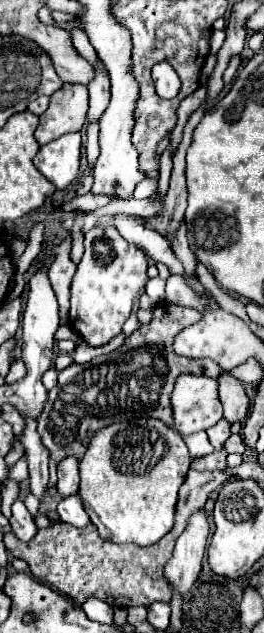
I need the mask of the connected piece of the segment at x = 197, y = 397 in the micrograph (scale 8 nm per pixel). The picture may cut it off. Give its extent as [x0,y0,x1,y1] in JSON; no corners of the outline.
[171,375,223,435]

